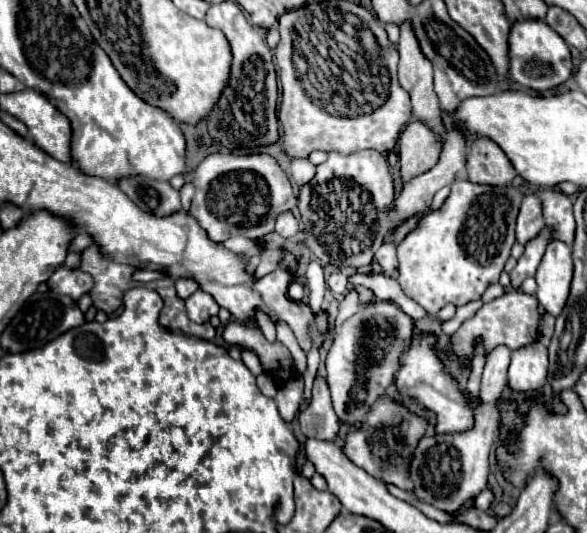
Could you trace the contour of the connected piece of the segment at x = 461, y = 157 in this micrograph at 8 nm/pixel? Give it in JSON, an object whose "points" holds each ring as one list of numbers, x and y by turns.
{"points":[[450,130,446,132,446,142,442,146,442,152,440,152,440,160,438,164,428,170,426,174,420,174,416,178,412,178,410,182,404,184,400,196,394,200,394,206,392,206,392,212,390,212,390,228,394,230,396,226,400,226,402,222,406,222,410,216,414,214,420,214,420,212,426,212,432,204,432,198,434,194,444,188,444,186,450,186,454,182,454,176,458,170,464,168,464,160,466,160,466,142,464,142,464,134,460,130]]}

